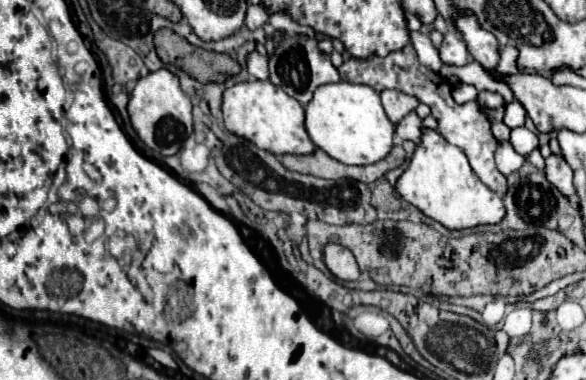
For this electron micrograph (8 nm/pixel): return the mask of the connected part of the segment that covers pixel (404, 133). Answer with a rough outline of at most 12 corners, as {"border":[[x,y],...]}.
{"border":[[412,111],[398,125],[400,139],[420,141],[422,119]]}

